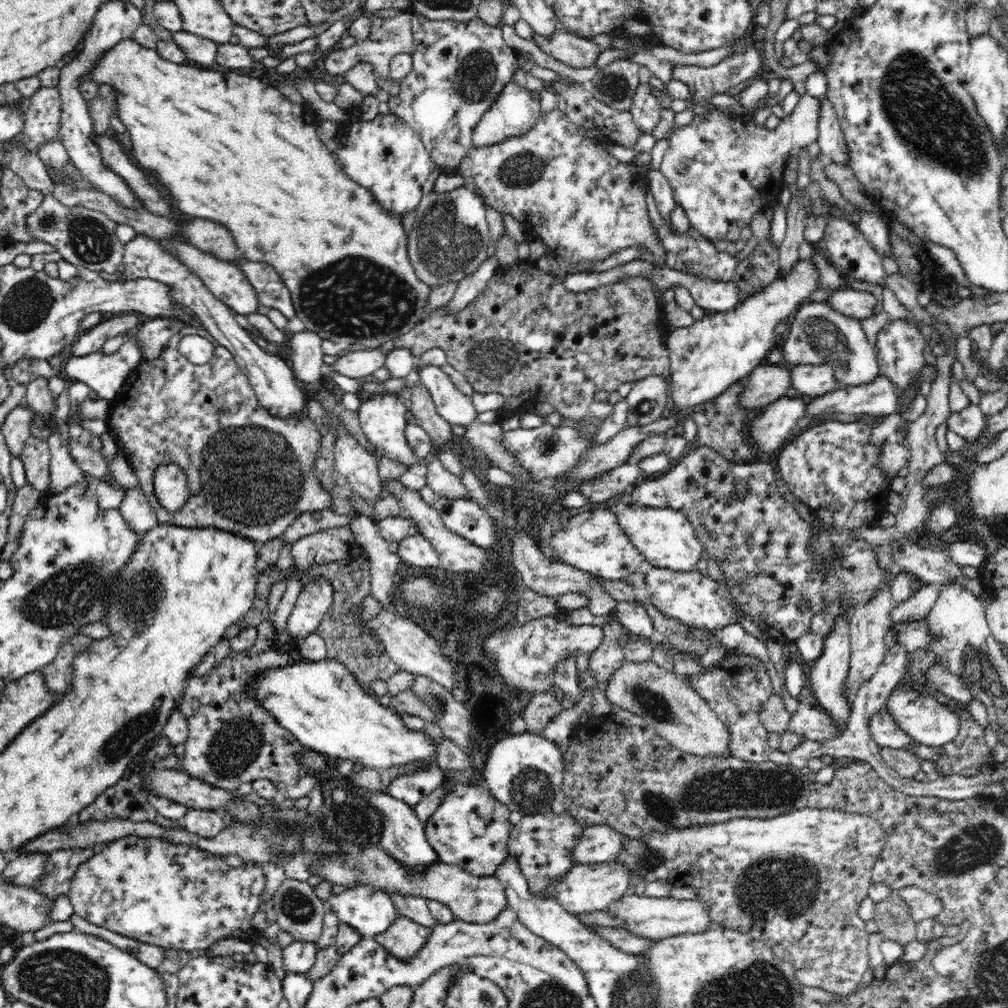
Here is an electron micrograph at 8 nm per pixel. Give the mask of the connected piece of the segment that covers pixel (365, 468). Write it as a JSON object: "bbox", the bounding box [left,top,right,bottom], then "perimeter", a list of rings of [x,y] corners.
{"bbox":[334,430,381,506],"perimeter":[[[339,430],[334,446],[334,459],[338,472],[344,475],[350,487],[362,499],[368,499],[373,506],[381,494],[381,480],[377,468],[377,460],[370,455],[358,442],[349,436],[347,430]]]}

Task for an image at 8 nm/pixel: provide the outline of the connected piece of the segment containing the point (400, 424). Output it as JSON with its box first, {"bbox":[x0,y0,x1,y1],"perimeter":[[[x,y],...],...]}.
{"bbox":[356,392,420,467],"perimeter":[[[387,392],[370,396],[367,400],[361,400],[360,408],[356,412],[361,430],[368,438],[368,441],[378,449],[378,452],[382,452],[384,456],[390,459],[401,461],[407,464],[408,467],[420,460],[408,447],[408,443],[405,440],[405,431],[408,425],[405,418],[407,408],[404,406],[401,396]]]}

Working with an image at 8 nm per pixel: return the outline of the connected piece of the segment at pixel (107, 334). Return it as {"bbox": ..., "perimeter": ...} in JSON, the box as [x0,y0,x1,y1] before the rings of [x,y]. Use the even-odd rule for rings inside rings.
{"bbox":[65,315,141,358],"perimeter":[[[139,315],[120,316],[109,321],[103,320],[76,337],[75,342],[67,349],[65,358],[84,356],[101,350],[101,346],[113,336],[122,335],[134,328],[141,321]]]}

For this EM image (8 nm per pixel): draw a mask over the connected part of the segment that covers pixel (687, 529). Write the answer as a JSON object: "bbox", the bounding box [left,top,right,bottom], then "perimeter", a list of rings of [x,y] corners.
{"bbox":[608,502,704,572],"perimeter":[[[614,502],[608,508],[616,513],[624,534],[644,554],[647,566],[679,572],[697,570],[698,561],[704,557],[704,548],[693,524],[682,511],[672,508],[637,508],[624,502]]]}

